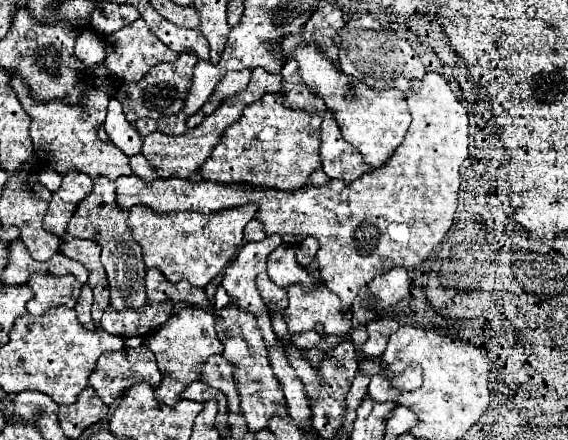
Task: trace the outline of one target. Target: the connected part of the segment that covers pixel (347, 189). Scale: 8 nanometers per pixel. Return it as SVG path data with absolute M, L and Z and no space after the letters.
M425 74L421 82L413 82L413 90L407 90L405 94L409 110L411 110L411 126L405 134L405 140L395 150L387 166L375 172L363 174L359 180L351 184L343 184L341 180L331 180L325 186L303 186L295 192L281 192L275 188L257 188L251 190L249 186L235 188L229 184L213 184L213 182L201 182L201 184L189 184L183 178L171 176L161 178L159 182L145 184L139 176L121 176L115 180L115 200L121 210L127 210L135 204L143 204L151 208L153 212L171 214L171 212L201 212L201 214L213 214L225 208L237 208L245 204L257 204L259 210L255 214L255 220L259 220L265 226L267 234L283 234L283 243L286 245L300 243L308 236L319 240L319 252L317 252L317 264L321 268L321 278L325 280L327 288L333 294L339 294L341 306L349 310L353 300L357 298L359 290L377 274L383 274L385 270L393 266L405 266L413 268L419 266L437 244L443 242L445 234L449 232L455 208L457 208L457 194L461 182L471 182L471 166L487 166L485 146L473 146L469 144L469 114L465 112L465 106L453 98L453 90L445 86L445 78L441 74Z

